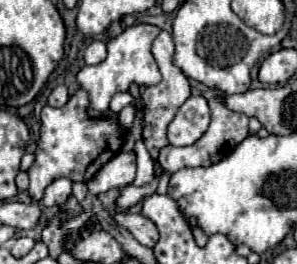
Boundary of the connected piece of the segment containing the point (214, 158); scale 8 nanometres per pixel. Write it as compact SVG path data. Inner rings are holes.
M221 95L219 97L211 97L209 99L209 107L211 107L211 125L209 125L209 129L205 131L205 135L197 143L193 143L191 147L173 147L173 145L167 145L165 149L161 149L161 153L159 153L159 165L167 173L175 173L175 171L179 171L183 167L213 165L213 163L221 161L237 143L241 143L249 135L249 129L247 129L249 117L227 109L225 107L225 99Z

